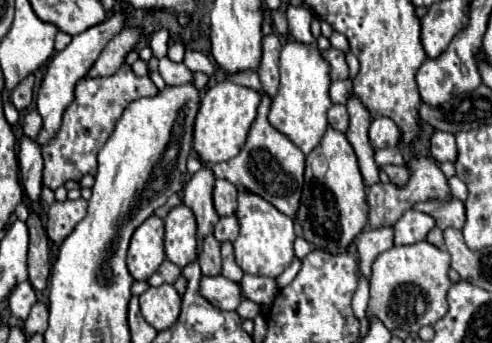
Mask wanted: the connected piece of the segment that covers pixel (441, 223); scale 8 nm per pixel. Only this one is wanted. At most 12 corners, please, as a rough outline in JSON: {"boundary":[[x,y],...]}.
{"boundary":[[416,203],[414,209],[434,217],[436,227],[462,229],[464,203]]}

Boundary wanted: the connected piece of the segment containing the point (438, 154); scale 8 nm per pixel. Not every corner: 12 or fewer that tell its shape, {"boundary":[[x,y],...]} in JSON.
{"boundary":[[434,133],[430,139],[432,157],[442,161],[456,159],[452,133]]}

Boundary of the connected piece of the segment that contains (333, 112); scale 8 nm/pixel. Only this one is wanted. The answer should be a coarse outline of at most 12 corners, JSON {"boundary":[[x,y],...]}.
{"boundary":[[344,105],[328,109],[328,125],[340,133],[348,129]]}

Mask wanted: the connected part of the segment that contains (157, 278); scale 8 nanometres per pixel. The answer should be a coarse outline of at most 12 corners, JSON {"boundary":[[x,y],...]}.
{"boundary":[[162,261],[148,279],[152,287],[174,283],[182,269],[172,261]]}

